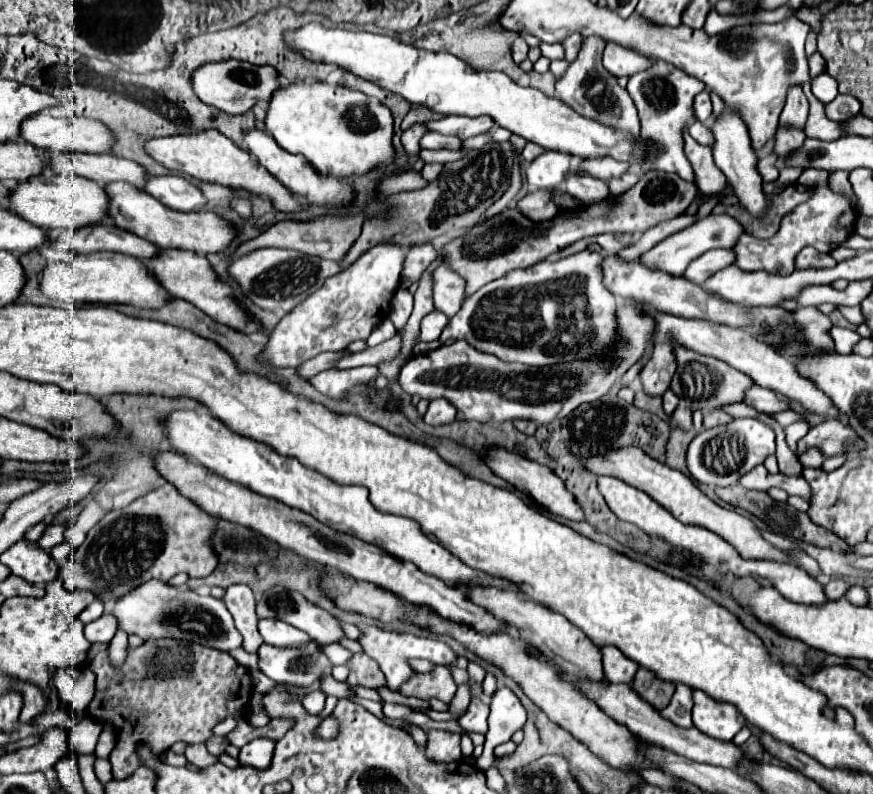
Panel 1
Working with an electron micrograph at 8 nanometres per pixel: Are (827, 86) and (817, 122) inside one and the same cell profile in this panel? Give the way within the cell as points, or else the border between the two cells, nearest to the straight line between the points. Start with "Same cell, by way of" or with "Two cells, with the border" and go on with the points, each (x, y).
Two cells, with the border (811, 81), (812, 94), (814, 94), (814, 96), (816, 96), (816, 98), (820, 100), (820, 102), (823, 102), (825, 105)

